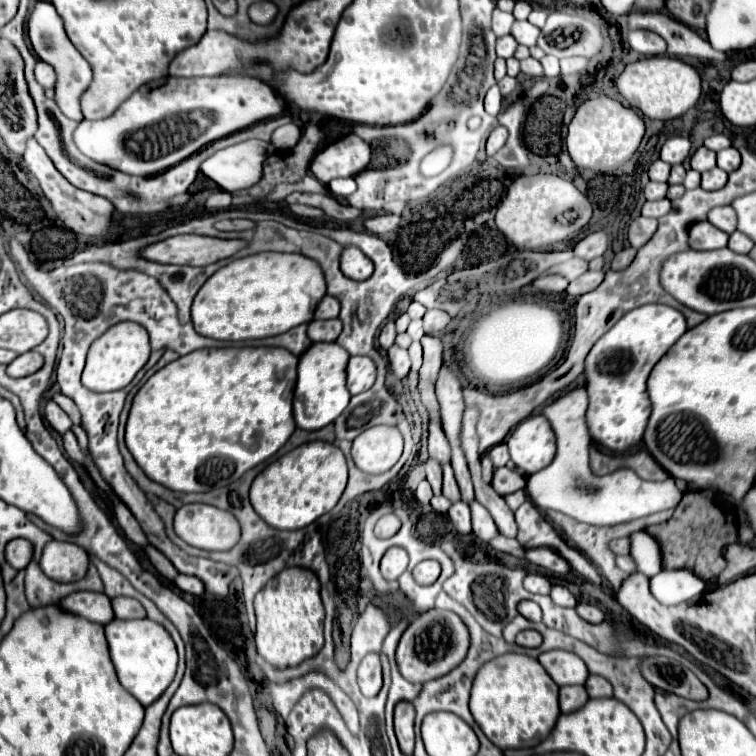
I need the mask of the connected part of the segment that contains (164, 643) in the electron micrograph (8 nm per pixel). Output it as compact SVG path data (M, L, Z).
M115 618L105 626L105 636L107 636L111 660L117 670L121 686L147 708L165 692L165 688L171 684L175 676L175 670L177 670L175 642L171 640L169 632L161 624L149 618L143 618L143 620Z

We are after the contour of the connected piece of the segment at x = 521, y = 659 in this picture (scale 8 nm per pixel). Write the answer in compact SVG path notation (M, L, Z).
M505 654L485 664L473 680L469 706L483 734L501 750L537 746L551 734L561 714L559 686L551 680L537 658L521 654Z

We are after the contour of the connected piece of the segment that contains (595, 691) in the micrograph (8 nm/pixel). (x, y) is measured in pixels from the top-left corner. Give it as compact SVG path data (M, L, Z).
M591 674L585 682L585 688L587 688L589 698L609 698L609 696L613 696L613 686L603 676Z

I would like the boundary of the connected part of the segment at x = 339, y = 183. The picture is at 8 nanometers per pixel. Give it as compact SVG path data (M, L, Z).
M337 178L337 180L329 182L327 188L331 190L333 196L347 198L347 196L351 196L357 190L357 184L355 184L355 178Z

